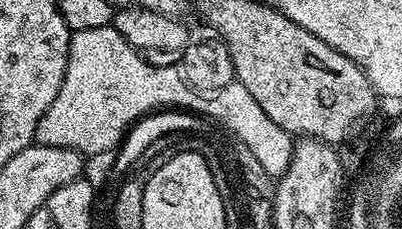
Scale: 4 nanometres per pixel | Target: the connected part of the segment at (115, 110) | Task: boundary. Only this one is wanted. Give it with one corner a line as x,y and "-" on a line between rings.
110,24
103,28
87,28
86,30
72,31
69,40
69,55
67,56
67,68
63,76
63,84
59,88
59,96
51,100
47,112
39,120
37,125
36,141
42,146
54,146
55,148
71,148
77,150
82,156
89,154
105,154
109,149
116,147
122,141
123,132
128,131
138,120
144,118
150,112
158,108
188,108
202,115
210,114
217,122
222,122
224,129
230,135
243,140
251,153
259,160
260,167
267,172
267,176
274,180
280,179
287,172
291,164
291,156
295,145
294,139
243,88
243,84
233,80
225,84
225,93
216,101
203,101
197,97
197,92
185,81
182,71
177,66
157,67
151,65
147,59
141,57
137,50
129,42
125,42
124,36

